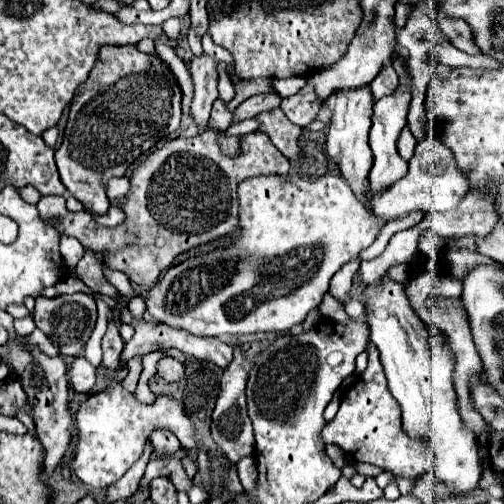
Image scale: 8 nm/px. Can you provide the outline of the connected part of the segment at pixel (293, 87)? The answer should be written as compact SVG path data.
M292 76L292 78L284 78L284 80L274 80L274 88L280 94L280 98L288 98L288 96L296 94L298 90L302 90L304 84L306 84L304 76Z

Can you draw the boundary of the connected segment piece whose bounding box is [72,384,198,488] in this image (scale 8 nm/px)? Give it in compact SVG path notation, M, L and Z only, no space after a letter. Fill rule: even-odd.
M114 384L112 390L100 394L92 394L80 404L74 418L78 442L74 450L72 470L84 486L92 488L104 488L122 478L126 468L130 468L140 458L146 442L150 440L150 432L156 428L174 432L188 454L194 454L192 450L198 446L192 420L182 412L182 406L174 398L156 396L154 406L144 406L134 398L134 394L128 394L122 384Z

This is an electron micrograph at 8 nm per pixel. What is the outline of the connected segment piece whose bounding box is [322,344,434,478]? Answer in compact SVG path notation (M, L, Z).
M368 344L366 352L368 368L358 376L356 384L348 388L348 392L342 396L336 418L322 430L322 440L324 444L336 444L360 462L378 466L382 470L394 470L400 476L416 478L418 474L426 474L434 466L434 450L430 450L426 442L404 434L402 412L386 386L386 376L378 358L378 350L374 344Z

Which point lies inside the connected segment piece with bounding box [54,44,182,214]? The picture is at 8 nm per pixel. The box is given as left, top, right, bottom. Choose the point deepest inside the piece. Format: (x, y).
(130, 100)

